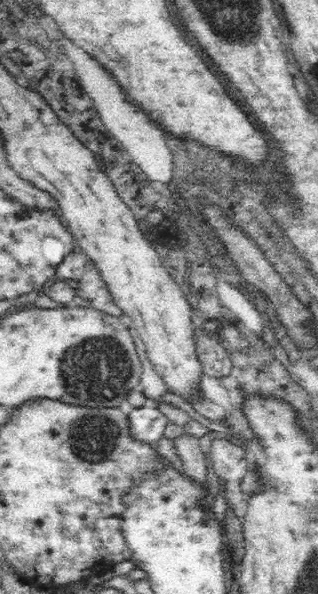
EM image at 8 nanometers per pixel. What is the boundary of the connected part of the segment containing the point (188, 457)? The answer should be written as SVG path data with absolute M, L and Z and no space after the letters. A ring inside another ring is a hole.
M183 431L171 438L174 441L177 457L181 459L186 473L195 478L205 479L207 467L203 452L201 452L200 437Z

